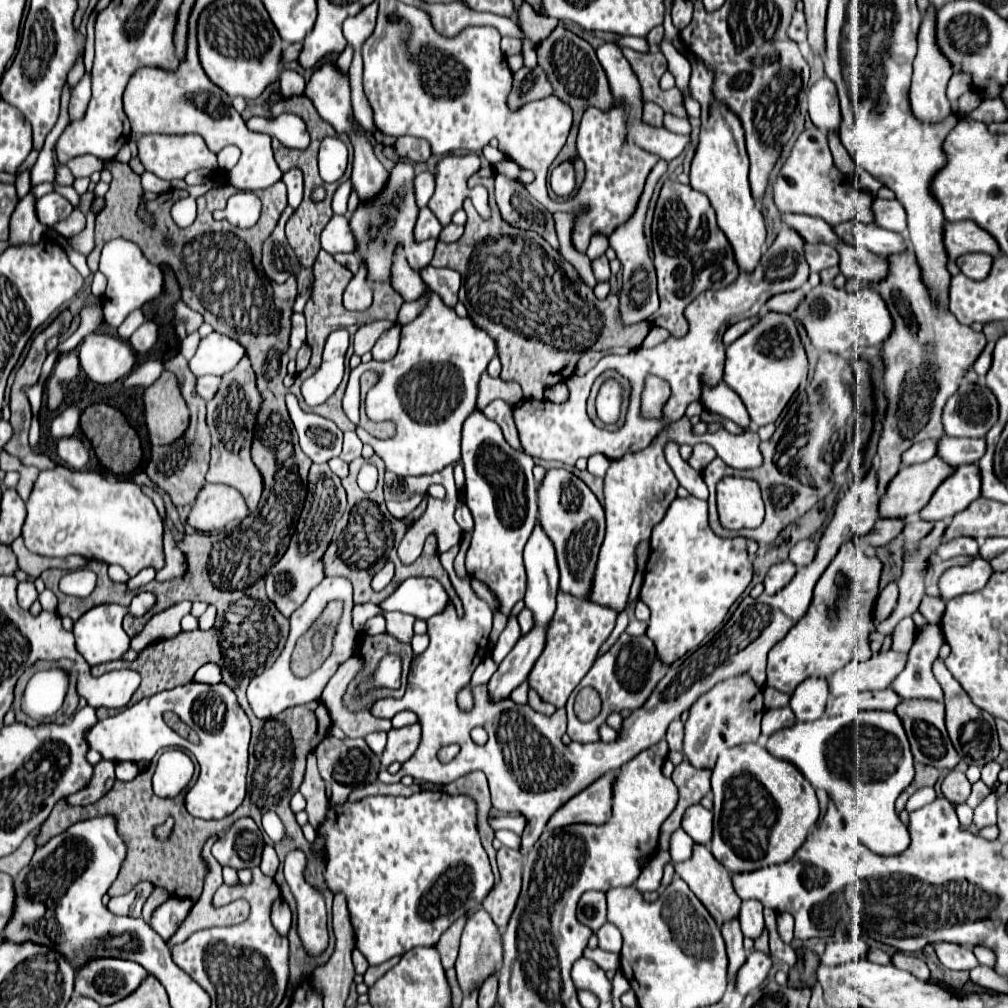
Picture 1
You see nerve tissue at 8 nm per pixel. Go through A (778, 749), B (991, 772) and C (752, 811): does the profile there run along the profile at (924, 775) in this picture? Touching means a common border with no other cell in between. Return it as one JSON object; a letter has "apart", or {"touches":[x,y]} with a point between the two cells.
{"A":{"touches":[911,782]},"B":"apart","C":"apart"}

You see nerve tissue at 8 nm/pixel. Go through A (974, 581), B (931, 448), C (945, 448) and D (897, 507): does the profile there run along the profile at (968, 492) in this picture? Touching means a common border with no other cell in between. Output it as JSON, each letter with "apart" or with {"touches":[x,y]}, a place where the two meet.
{"A":"apart","B":"apart","C":{"touches":[967,464]},"D":{"touches":[936,489]}}

